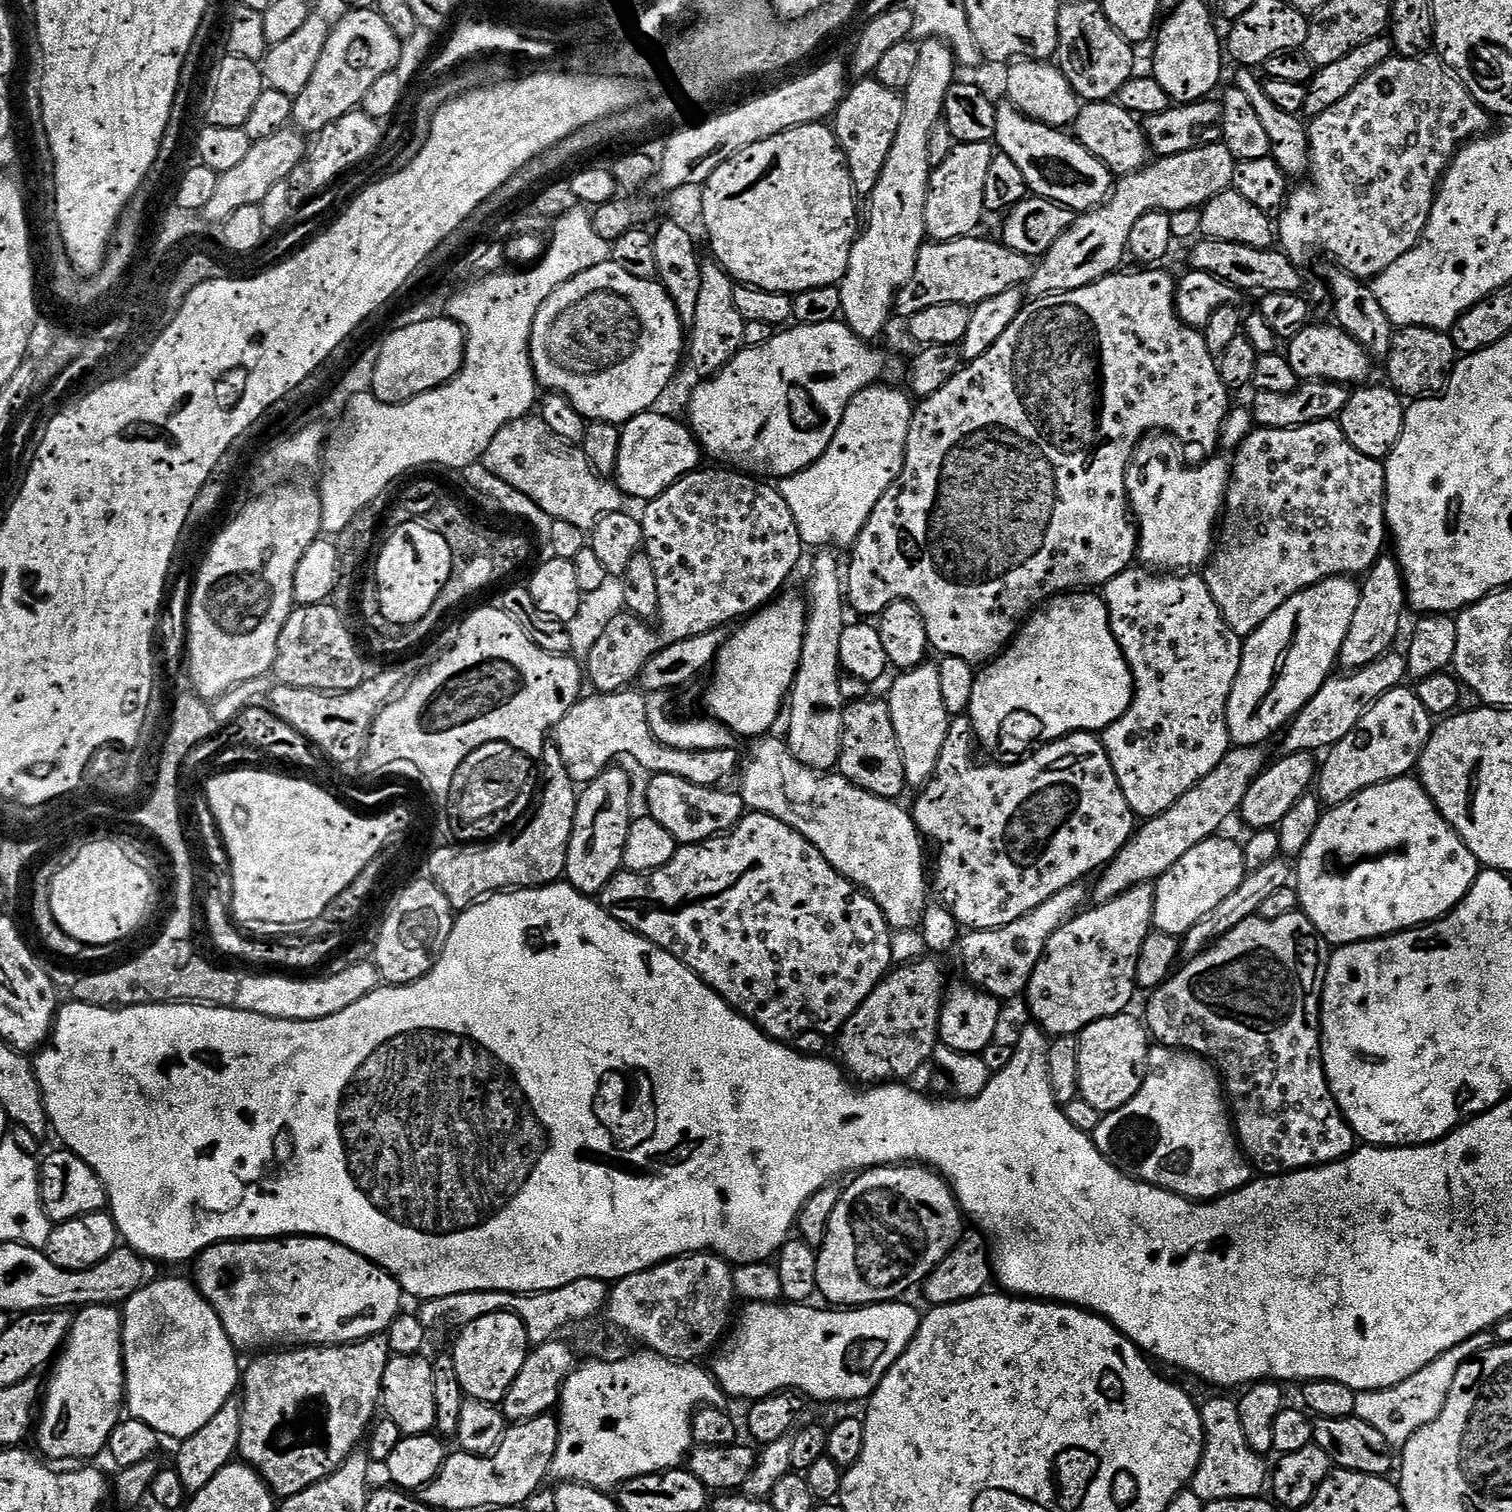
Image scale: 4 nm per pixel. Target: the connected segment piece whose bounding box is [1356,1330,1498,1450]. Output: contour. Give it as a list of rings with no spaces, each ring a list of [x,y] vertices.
[[[1495,1331],[1480,1332],[1474,1338],[1454,1346],[1454,1350],[1446,1350],[1430,1366],[1418,1370],[1418,1374],[1410,1374],[1406,1382],[1398,1382],[1398,1386],[1390,1386],[1382,1390],[1370,1390],[1356,1394],[1356,1417],[1378,1430],[1392,1444],[1393,1449],[1403,1449],[1407,1442],[1422,1426],[1434,1422],[1442,1414],[1446,1406],[1446,1398],[1450,1394],[1450,1386],[1454,1386],[1454,1378],[1458,1378],[1458,1370],[1462,1362],[1472,1360],[1488,1348],[1495,1348],[1498,1341]]]

